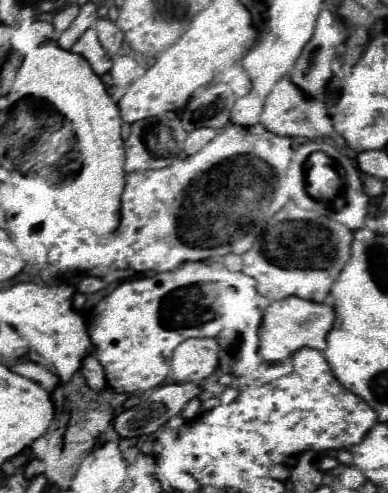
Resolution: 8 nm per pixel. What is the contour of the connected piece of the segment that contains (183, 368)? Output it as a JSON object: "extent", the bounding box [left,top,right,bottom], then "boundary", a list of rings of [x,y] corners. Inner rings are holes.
{"extent":[172,338,218,382],"boundary":[[[188,338],[172,354],[176,382],[202,382],[218,366],[218,342],[214,338]]]}

